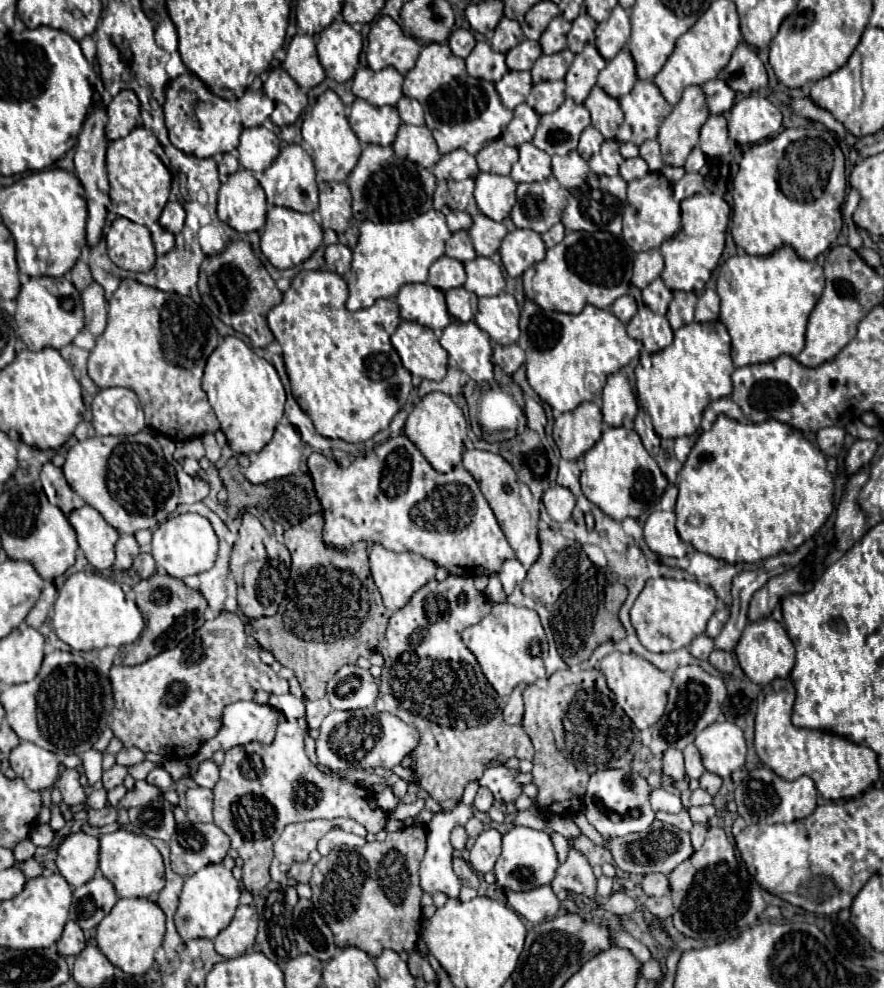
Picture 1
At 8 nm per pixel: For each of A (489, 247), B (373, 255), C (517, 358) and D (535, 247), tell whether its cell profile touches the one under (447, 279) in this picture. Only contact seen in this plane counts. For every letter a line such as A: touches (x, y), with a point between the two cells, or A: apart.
A: apart
B: touches (430, 266)
C: apart
D: apart

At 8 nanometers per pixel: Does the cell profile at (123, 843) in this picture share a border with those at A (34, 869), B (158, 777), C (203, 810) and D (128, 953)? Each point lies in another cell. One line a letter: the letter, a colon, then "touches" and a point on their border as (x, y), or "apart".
A: apart
B: apart
C: apart
D: touches (133, 897)

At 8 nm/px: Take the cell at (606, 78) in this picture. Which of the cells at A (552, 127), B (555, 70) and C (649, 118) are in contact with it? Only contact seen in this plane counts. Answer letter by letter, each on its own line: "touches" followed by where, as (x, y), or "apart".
A: apart
B: apart
C: touches (629, 91)

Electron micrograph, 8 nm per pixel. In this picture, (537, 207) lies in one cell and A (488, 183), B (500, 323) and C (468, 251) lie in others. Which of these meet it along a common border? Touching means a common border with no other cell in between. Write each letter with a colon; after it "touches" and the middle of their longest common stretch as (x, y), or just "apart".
A: touches (514, 202)
B: apart
C: apart

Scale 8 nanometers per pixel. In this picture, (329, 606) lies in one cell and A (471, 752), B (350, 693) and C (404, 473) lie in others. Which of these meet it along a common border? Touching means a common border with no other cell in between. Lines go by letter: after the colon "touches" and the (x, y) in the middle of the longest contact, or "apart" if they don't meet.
A: touches (385, 630)
B: touches (334, 674)
C: touches (333, 545)

